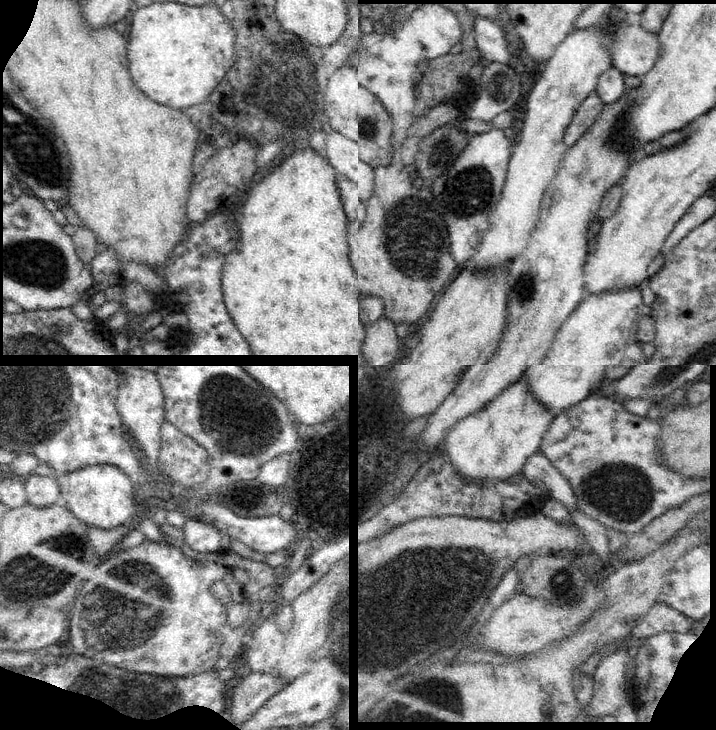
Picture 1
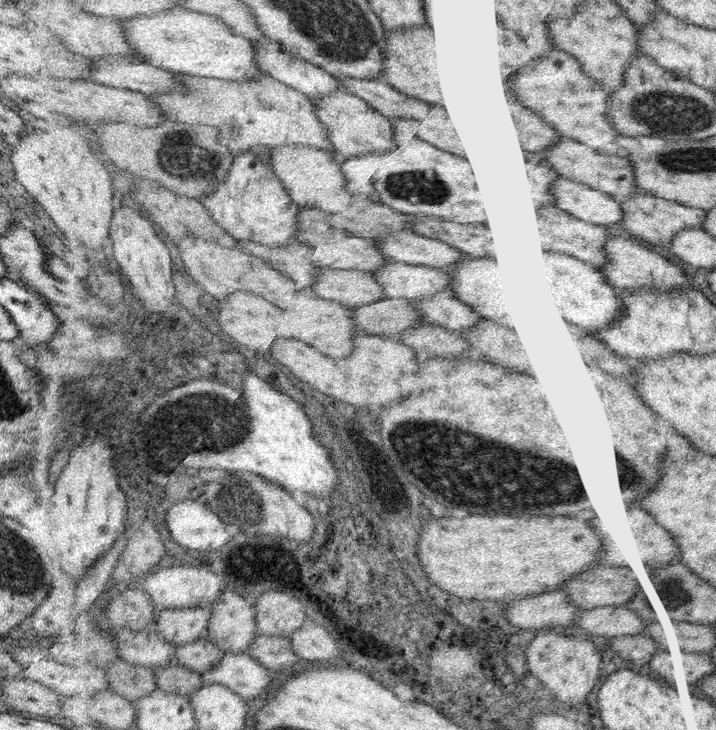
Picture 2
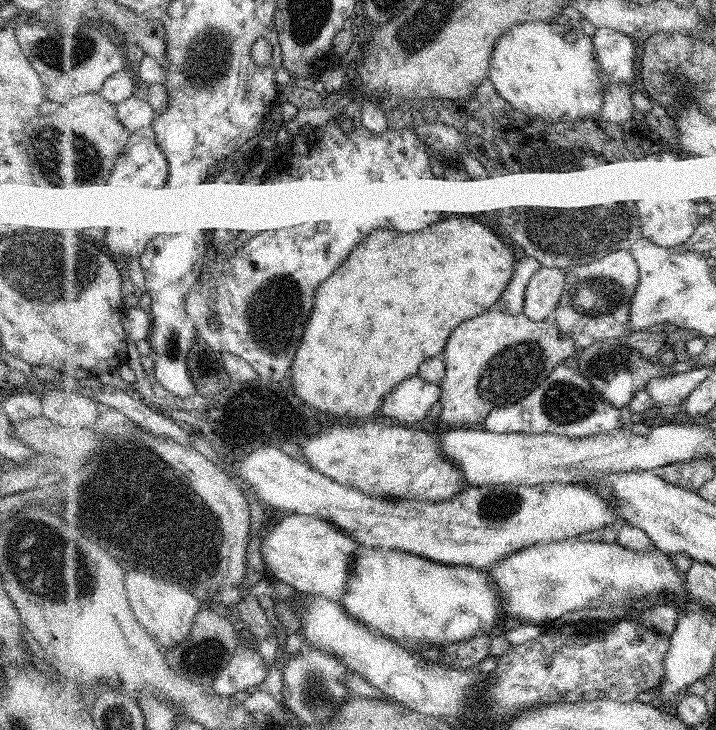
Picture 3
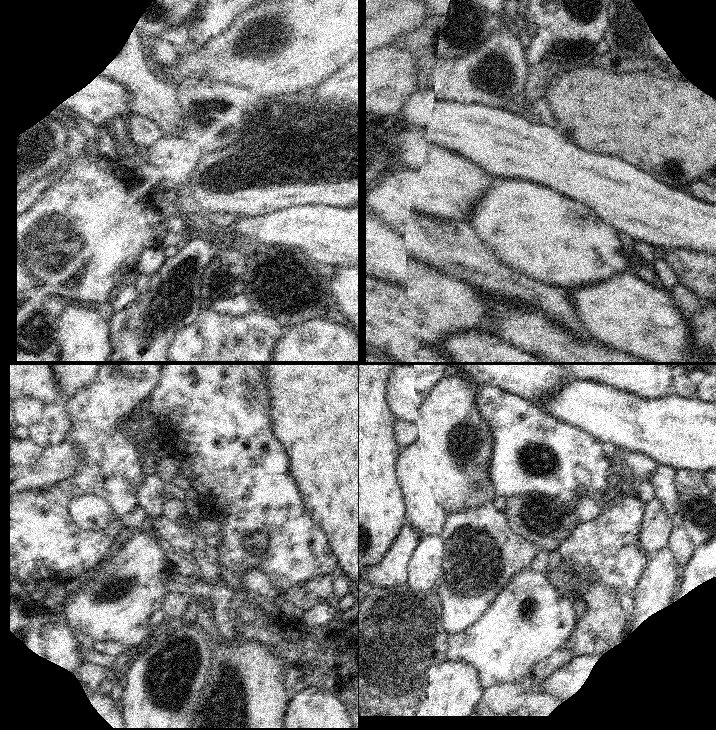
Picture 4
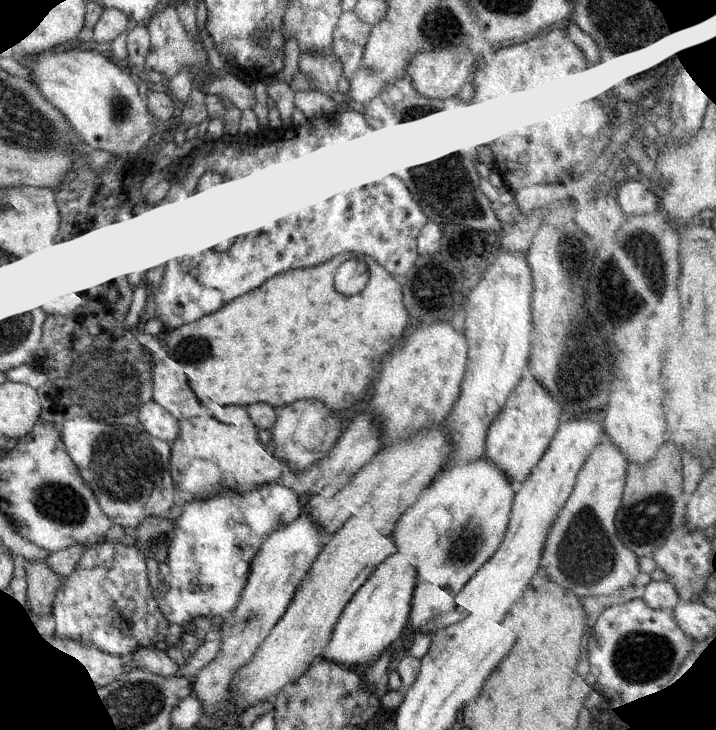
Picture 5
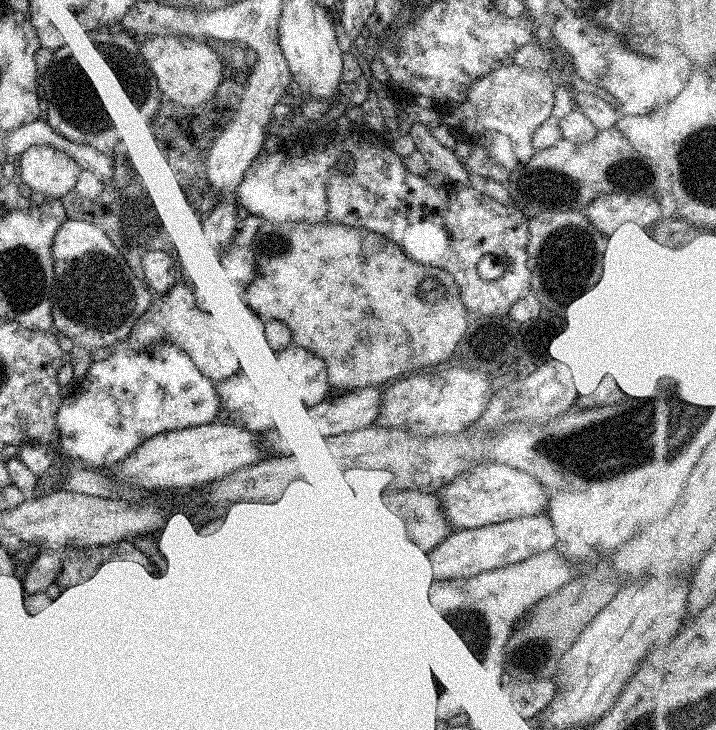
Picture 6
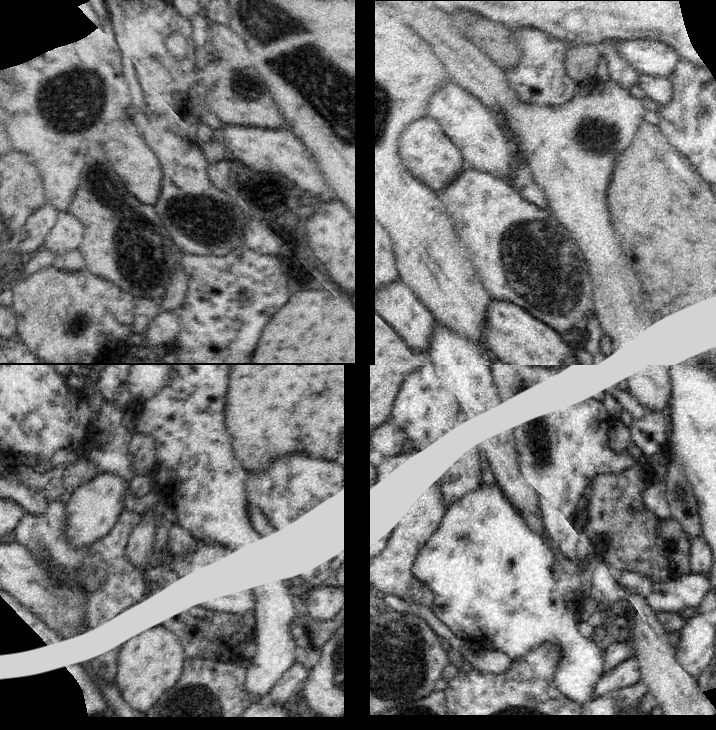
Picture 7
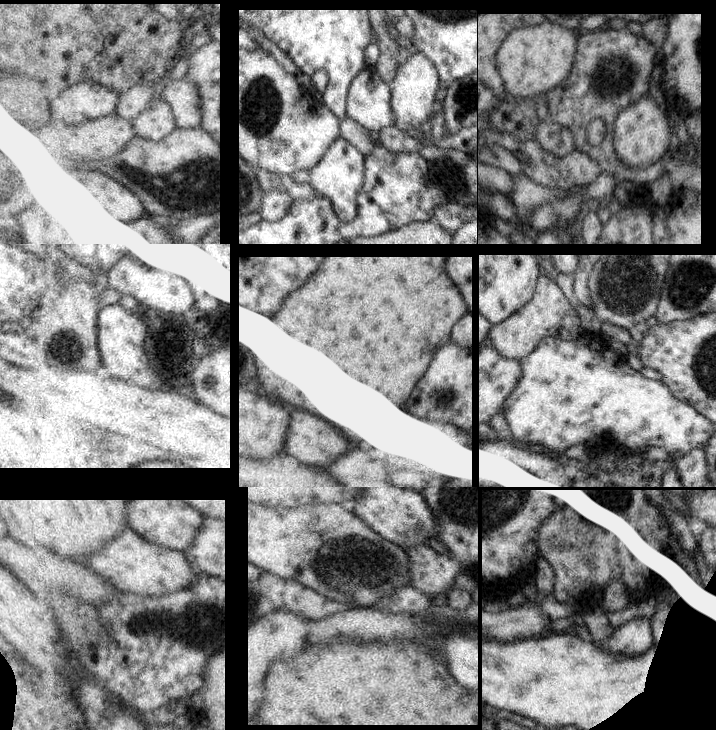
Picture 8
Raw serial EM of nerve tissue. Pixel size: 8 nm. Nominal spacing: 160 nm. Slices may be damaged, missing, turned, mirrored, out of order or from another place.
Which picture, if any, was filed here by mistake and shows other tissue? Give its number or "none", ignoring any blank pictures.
2

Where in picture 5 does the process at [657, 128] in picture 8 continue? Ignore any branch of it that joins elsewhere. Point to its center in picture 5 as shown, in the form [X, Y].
[11, 410]

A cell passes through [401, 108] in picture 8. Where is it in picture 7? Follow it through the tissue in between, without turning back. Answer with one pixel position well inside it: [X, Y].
[94, 510]

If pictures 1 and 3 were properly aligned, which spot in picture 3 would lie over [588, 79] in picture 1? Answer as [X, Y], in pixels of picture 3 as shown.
[708, 465]

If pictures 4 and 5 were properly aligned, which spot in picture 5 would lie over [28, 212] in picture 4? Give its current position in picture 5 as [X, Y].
[564, 47]

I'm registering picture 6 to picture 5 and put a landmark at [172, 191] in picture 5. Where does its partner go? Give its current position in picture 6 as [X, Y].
[318, 144]

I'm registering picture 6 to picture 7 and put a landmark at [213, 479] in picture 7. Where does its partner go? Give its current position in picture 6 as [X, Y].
[286, 194]

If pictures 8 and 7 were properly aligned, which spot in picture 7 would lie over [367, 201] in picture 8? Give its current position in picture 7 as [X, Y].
[194, 391]

